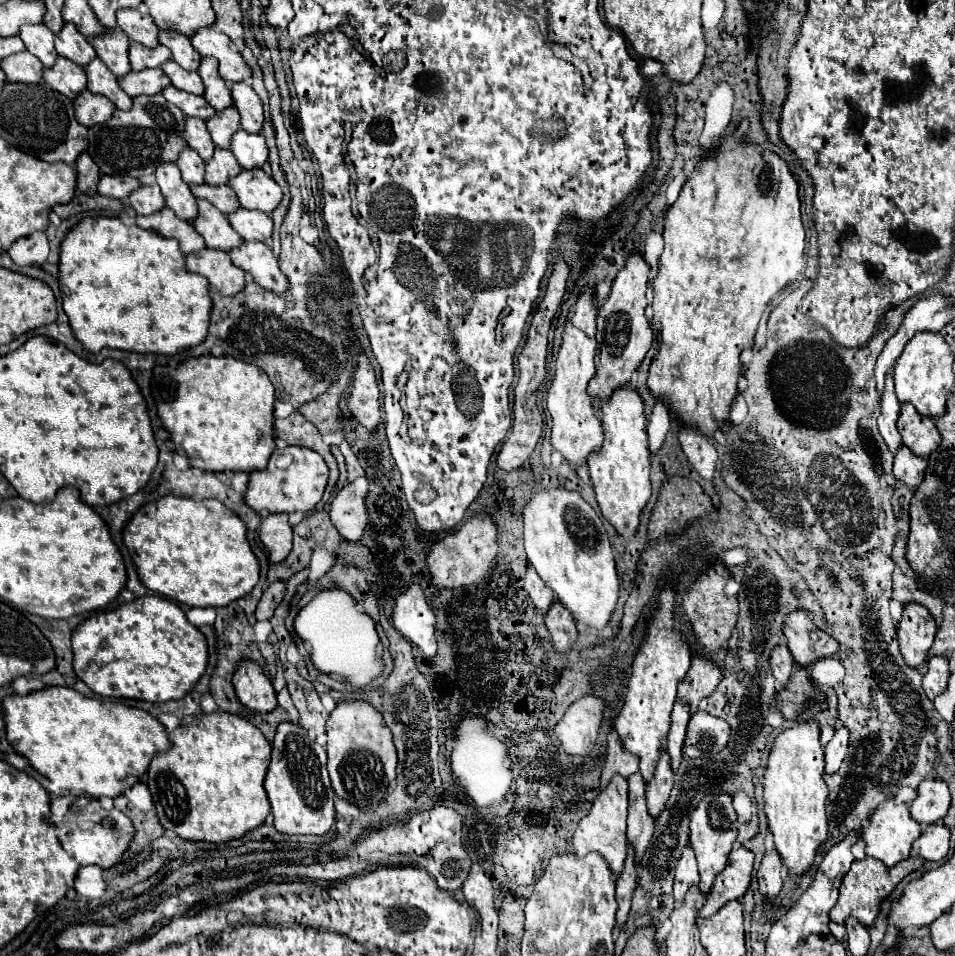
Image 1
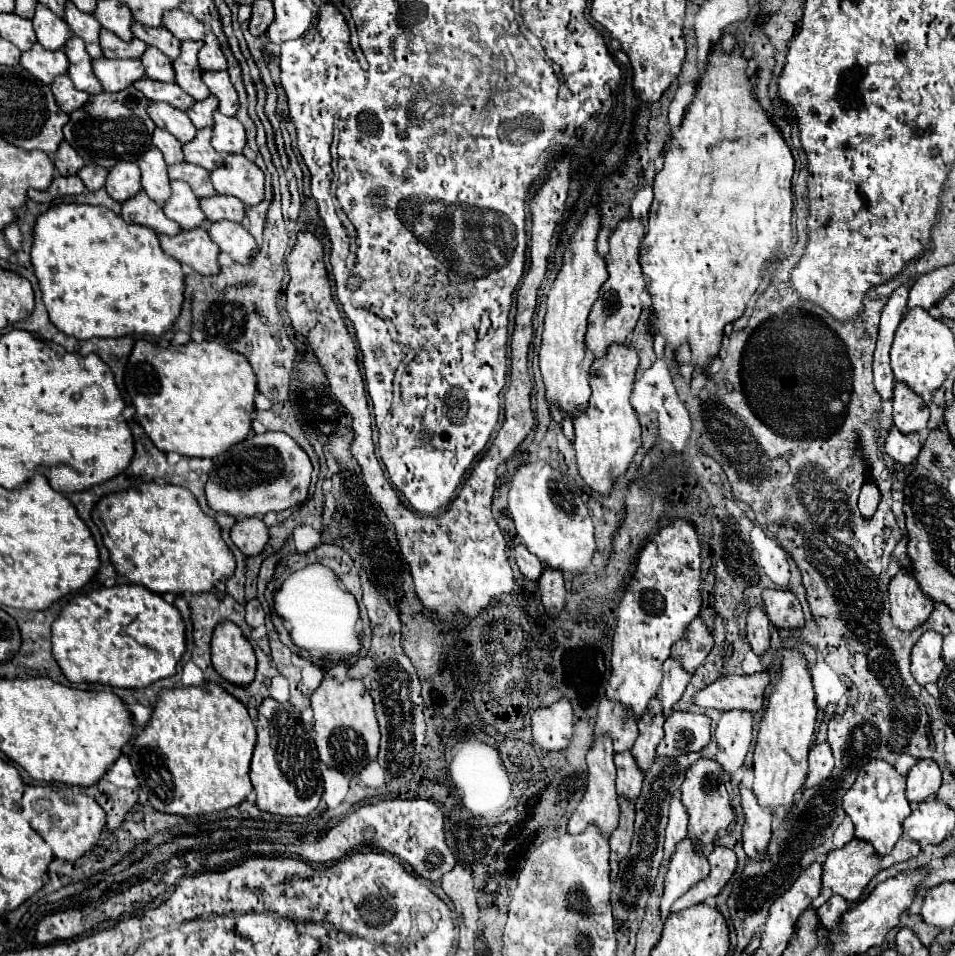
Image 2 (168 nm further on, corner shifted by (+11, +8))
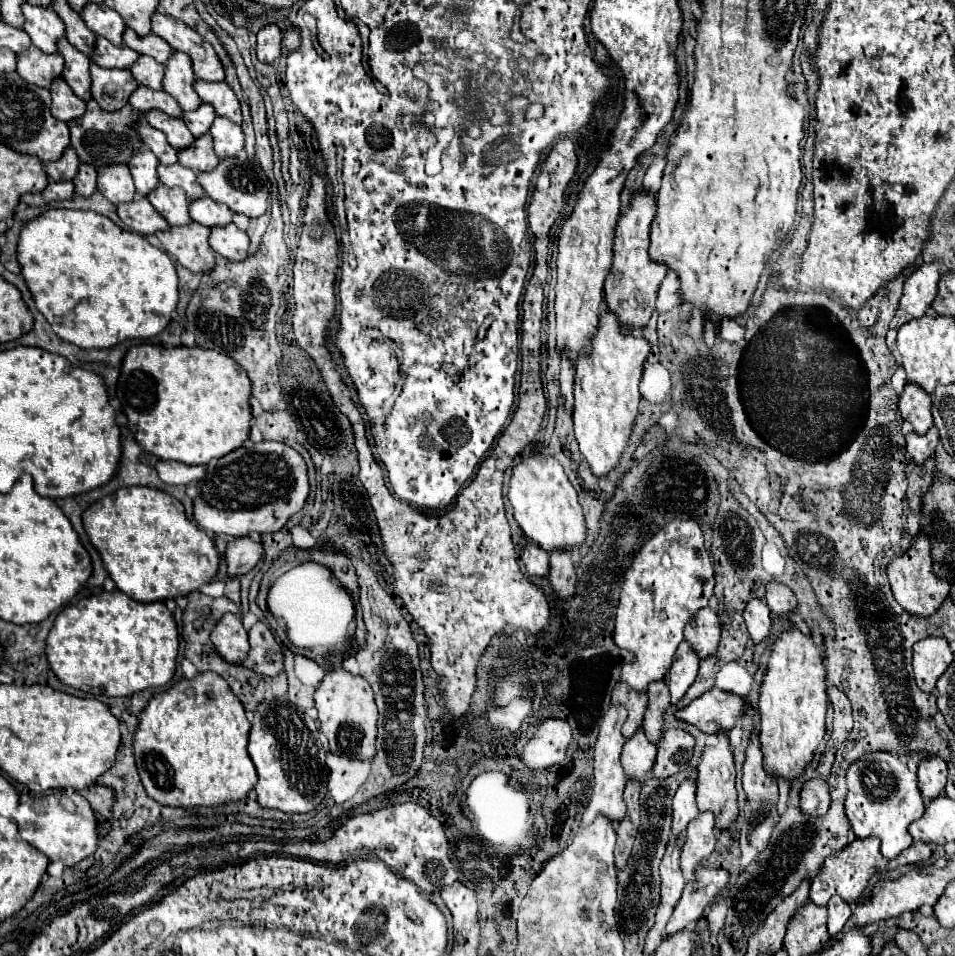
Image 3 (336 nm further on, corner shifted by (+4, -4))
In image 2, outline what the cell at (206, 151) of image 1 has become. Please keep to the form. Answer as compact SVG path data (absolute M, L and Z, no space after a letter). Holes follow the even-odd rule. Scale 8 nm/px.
M151 103L149 105L149 117L153 123L161 129L167 129L173 137L179 139L179 143L191 141L195 137L195 125L189 121L185 111L179 111L171 107L169 103Z

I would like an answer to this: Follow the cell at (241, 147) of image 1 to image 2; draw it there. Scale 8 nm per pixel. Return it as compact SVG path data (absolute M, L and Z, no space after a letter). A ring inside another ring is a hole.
M219 111L213 113L215 125L213 125L213 137L211 145L215 151L229 155L229 153L241 153L243 147L247 145L245 129L235 117L227 117Z

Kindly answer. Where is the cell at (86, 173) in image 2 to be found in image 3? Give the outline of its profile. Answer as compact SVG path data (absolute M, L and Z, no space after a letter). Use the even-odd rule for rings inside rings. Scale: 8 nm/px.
M82 163L78 169L78 175L74 177L74 185L76 185L76 195L82 197L92 197L92 193L96 193L96 169L92 165Z

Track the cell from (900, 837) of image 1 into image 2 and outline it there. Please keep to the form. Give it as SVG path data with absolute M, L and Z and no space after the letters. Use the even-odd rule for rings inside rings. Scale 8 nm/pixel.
M877 757L859 769L857 781L843 795L841 805L843 805L843 811L853 821L855 837L873 843L879 855L887 855L899 841L903 833L903 821L911 813L909 801L905 797L905 775L897 773L897 769L891 763Z

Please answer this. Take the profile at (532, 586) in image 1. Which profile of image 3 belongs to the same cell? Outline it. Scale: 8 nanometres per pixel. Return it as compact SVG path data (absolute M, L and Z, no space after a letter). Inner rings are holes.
M528 543L524 547L524 553L520 555L520 559L530 577L546 577L548 575L548 553L542 551L538 545Z

